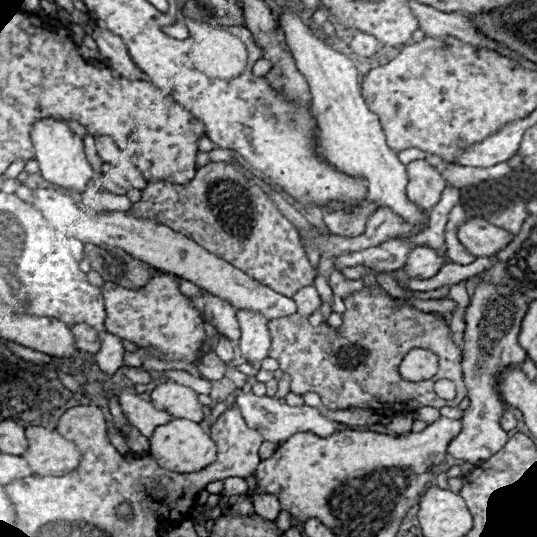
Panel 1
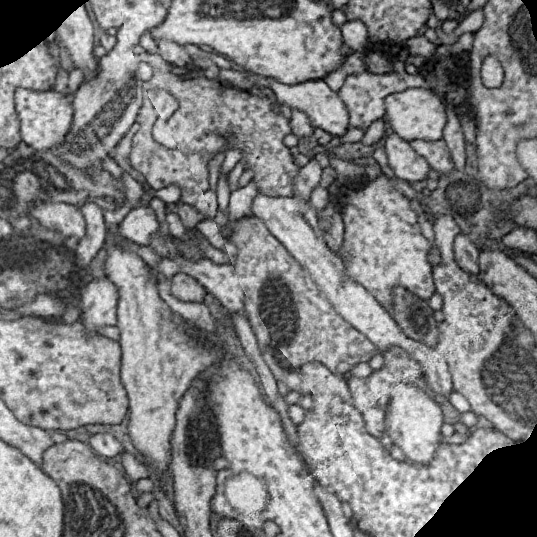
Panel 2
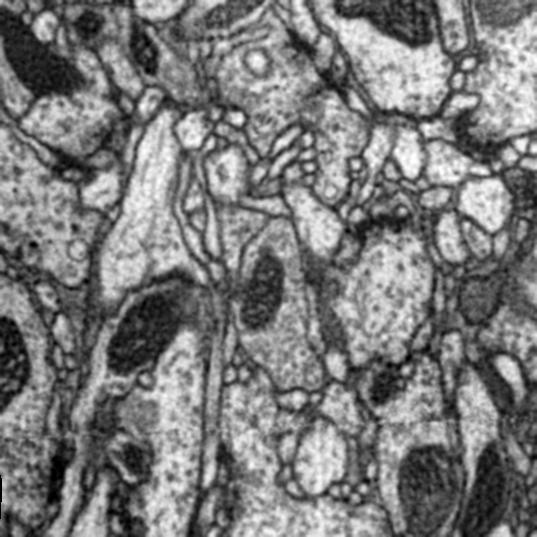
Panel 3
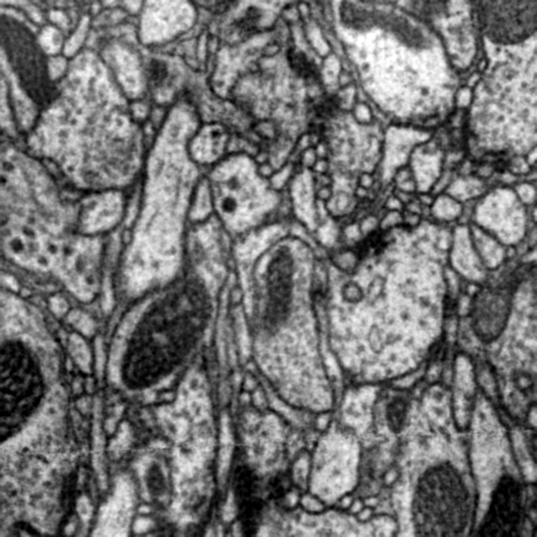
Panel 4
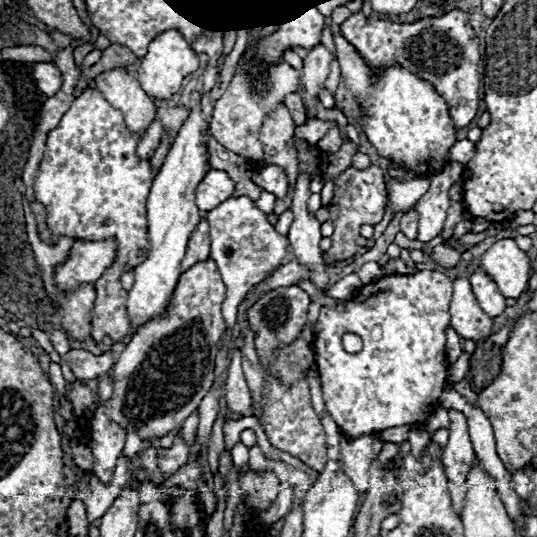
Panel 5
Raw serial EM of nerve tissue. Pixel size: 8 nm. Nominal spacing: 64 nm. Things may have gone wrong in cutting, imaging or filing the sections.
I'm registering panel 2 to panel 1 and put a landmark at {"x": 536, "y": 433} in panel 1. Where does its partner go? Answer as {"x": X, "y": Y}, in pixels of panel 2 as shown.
{"x": 89, "y": 22}

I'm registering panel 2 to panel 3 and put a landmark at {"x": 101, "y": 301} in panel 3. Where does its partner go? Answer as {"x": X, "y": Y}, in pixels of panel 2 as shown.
{"x": 152, "y": 419}

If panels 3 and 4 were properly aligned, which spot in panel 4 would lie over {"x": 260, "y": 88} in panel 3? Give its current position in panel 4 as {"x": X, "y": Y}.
{"x": 271, "y": 102}

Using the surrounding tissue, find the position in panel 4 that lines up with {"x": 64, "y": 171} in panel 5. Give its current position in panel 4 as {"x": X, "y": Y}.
{"x": 62, "y": 130}

